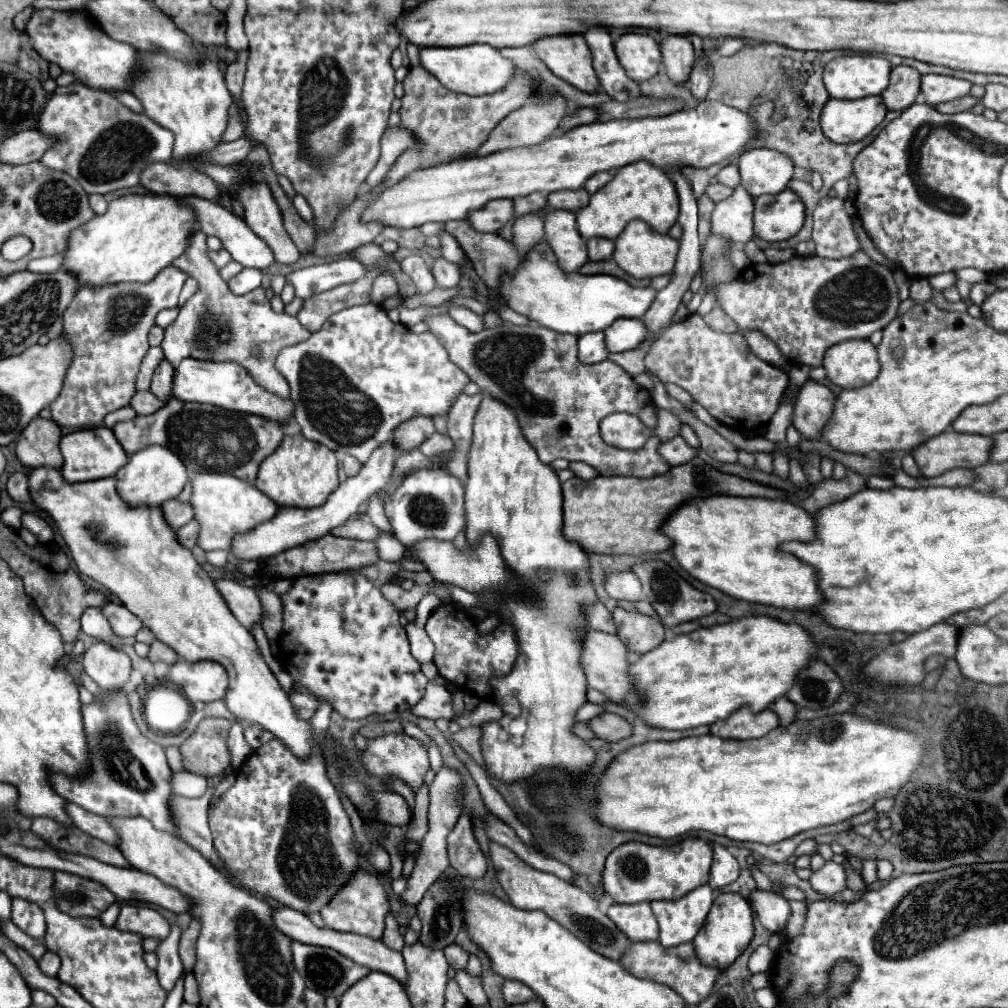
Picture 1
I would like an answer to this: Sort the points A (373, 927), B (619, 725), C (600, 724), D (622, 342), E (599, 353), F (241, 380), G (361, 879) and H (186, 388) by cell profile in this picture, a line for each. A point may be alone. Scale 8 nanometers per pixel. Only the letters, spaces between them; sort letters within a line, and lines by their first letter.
A G
B C
D
E
F H

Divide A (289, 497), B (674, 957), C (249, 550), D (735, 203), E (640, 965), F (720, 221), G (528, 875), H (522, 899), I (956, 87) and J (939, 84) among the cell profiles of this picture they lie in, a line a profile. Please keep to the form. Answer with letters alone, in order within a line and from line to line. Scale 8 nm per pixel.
A
B E
C
D F
G H
I J

